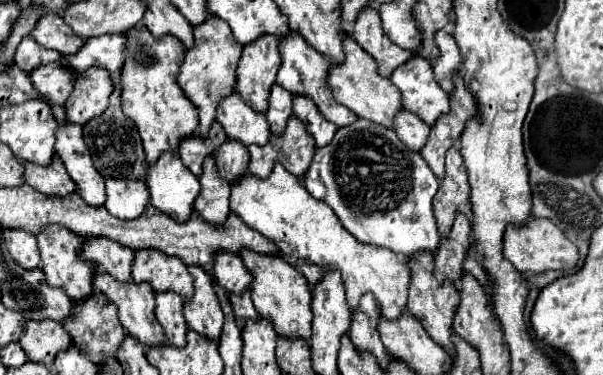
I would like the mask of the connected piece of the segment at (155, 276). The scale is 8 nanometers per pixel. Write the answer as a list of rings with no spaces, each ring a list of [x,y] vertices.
[[[135,251],[135,255],[135,283],[149,283],[155,293],[173,291],[185,299],[193,295],[193,277],[181,259],[169,257],[161,251]]]

